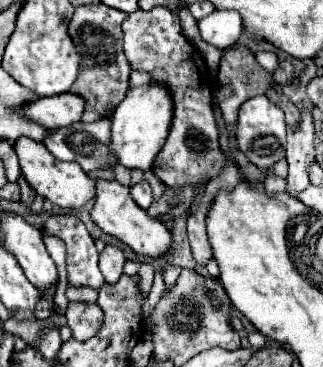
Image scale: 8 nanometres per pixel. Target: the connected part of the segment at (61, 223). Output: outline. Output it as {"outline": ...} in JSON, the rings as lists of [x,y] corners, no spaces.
{"outline":[[[51,216],[47,218],[45,232],[59,236],[67,246],[67,274],[69,284],[101,288],[105,284],[97,266],[95,242],[89,236],[83,222],[75,216]]]}

